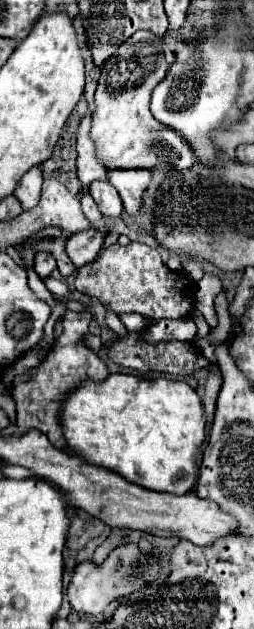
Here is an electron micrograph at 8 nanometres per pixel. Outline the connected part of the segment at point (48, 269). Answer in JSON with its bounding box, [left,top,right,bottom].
[34,254,56,278]

